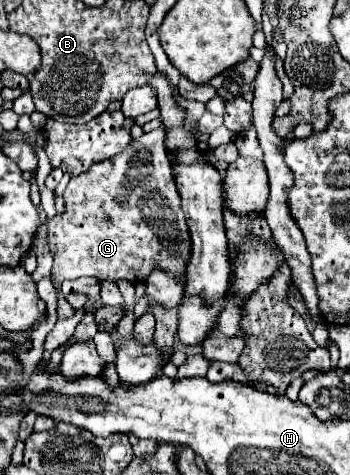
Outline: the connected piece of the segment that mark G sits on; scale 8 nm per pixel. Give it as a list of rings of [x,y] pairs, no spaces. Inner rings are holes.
[[[164,128],[152,130],[148,134],[142,134],[138,140],[132,140],[122,154],[94,164],[82,176],[74,176],[70,180],[70,184],[66,186],[64,196],[62,196],[64,202],[66,202],[64,214],[58,214],[52,220],[48,220],[48,246],[50,246],[52,256],[54,256],[54,268],[52,268],[52,274],[50,274],[52,282],[62,284],[64,280],[74,280],[74,278],[80,278],[80,276],[92,276],[96,280],[112,280],[112,282],[124,278],[124,280],[130,280],[130,282],[136,284],[136,282],[144,282],[146,276],[150,274],[150,270],[156,264],[162,266],[162,268],[166,268],[170,274],[184,274],[186,272],[186,260],[190,256],[190,234],[188,234],[188,226],[186,226],[186,220],[184,220],[184,214],[182,214],[182,208],[180,208],[180,196],[178,196],[178,188],[176,188],[176,182],[174,182],[172,164],[170,164],[164,140],[166,140]]]

